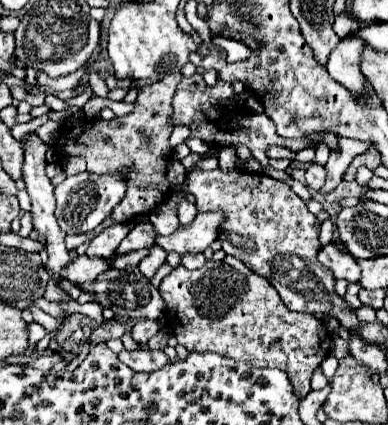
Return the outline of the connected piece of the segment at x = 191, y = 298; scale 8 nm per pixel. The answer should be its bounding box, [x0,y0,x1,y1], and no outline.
[160,255,328,399]

